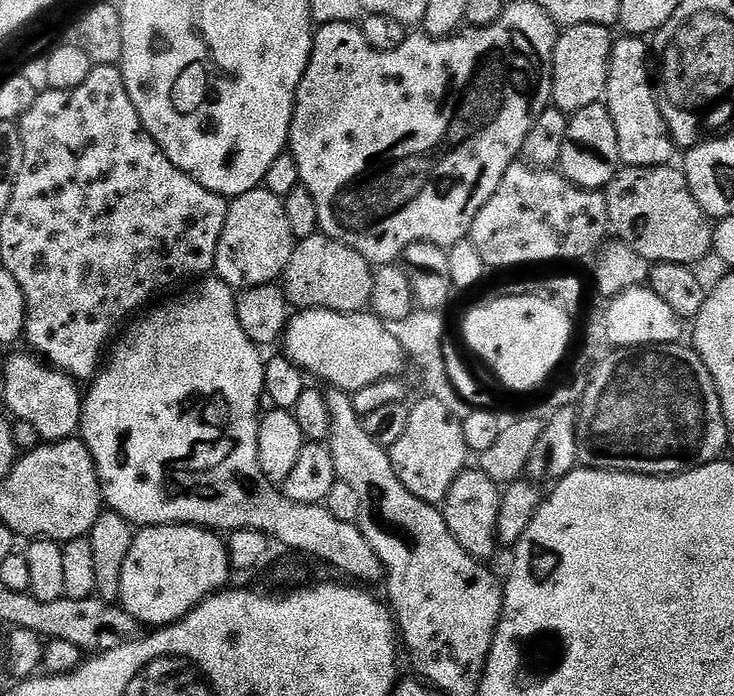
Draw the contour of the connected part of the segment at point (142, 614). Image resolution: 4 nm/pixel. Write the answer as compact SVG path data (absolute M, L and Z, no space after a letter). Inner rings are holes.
M154 524L141 527L132 537L130 554L126 554L126 562L122 566L119 603L141 625L175 624L187 612L193 612L202 601L229 587L228 575L233 575L234 569L228 557L228 545L219 538L215 531L195 524Z

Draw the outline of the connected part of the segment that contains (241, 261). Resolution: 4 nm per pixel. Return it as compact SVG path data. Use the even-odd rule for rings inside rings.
M263 186L255 188L241 196L231 197L226 226L222 230L222 238L218 238L215 275L225 280L233 290L275 284L284 275L293 247L283 199L270 194L270 190Z

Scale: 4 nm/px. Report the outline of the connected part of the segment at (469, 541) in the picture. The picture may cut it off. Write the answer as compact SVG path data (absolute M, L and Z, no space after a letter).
M476 466L465 467L464 472L454 478L454 486L450 486L450 494L446 494L444 499L442 511L446 526L450 526L450 534L458 538L458 546L462 546L468 556L478 561L491 561L491 556L498 549L496 527L501 499L501 485L496 484Z

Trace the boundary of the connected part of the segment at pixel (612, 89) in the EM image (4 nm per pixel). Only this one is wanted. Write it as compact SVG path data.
M624 34L613 43L608 63L603 103L610 110L610 118L614 118L620 163L629 168L662 168L671 165L672 155L678 152L656 101L654 76L648 73L648 52L650 56L647 39Z

